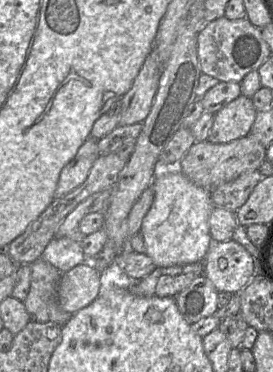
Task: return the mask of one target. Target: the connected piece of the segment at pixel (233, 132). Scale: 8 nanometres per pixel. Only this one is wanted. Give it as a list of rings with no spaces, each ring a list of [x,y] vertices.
[[[241,94],[215,113],[207,141],[228,143],[249,135],[256,114],[252,99]]]

